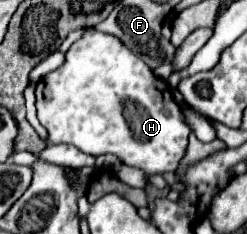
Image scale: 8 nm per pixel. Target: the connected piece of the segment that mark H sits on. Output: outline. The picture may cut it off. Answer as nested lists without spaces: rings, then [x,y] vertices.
[[[86,30],[84,36],[72,44],[66,52],[66,62],[56,72],[44,76],[36,86],[38,120],[48,130],[50,144],[72,144],[80,152],[90,156],[114,154],[124,164],[144,170],[146,174],[164,174],[178,168],[180,158],[188,146],[190,126],[182,108],[172,100],[172,90],[166,80],[152,74],[146,62],[142,62],[130,48],[126,48],[116,36]]]

